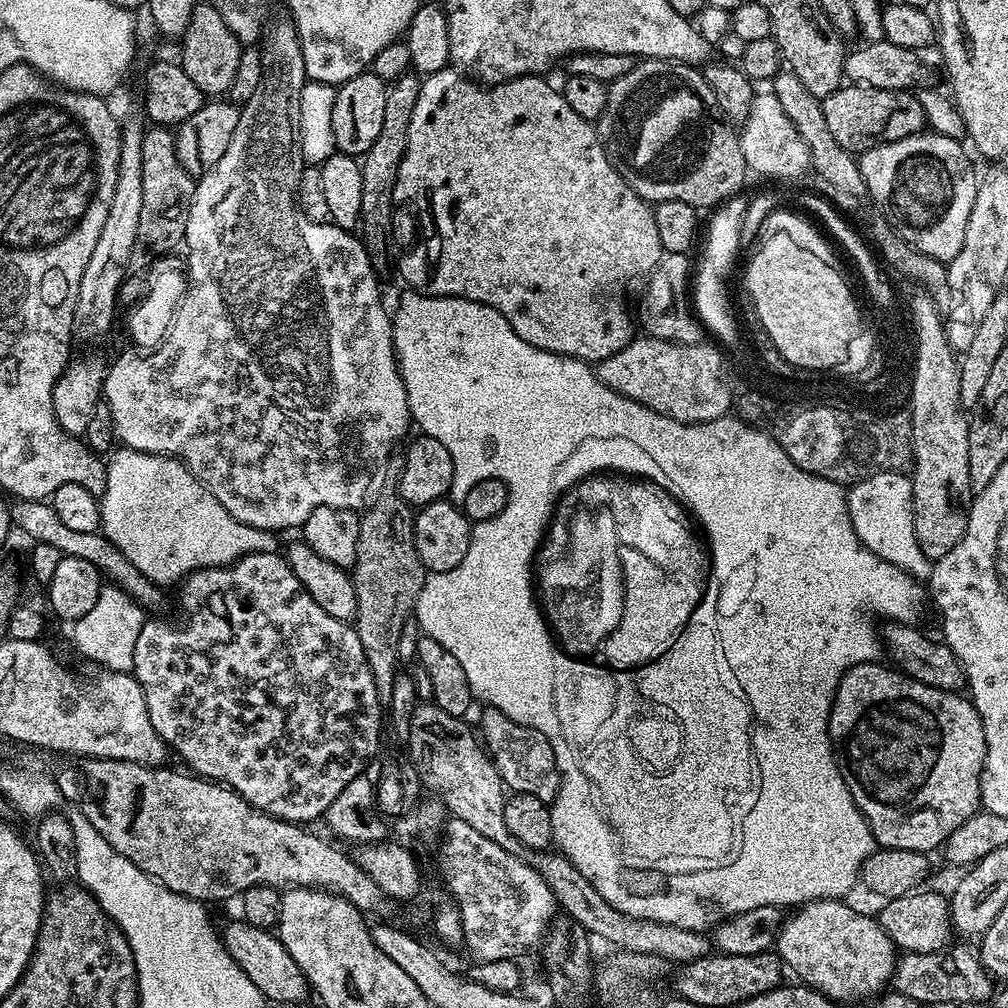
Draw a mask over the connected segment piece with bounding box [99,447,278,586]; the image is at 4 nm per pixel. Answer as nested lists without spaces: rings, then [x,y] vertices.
[[[126,447],[119,451],[113,451],[112,461],[109,459],[106,464],[106,486],[99,499],[100,522],[108,540],[114,542],[114,546],[118,546],[118,550],[122,550],[122,554],[126,554],[126,558],[146,574],[146,578],[161,586],[176,586],[199,568],[223,568],[255,552],[277,551],[277,537],[273,533],[235,520],[226,506],[214,498],[212,491],[179,460],[135,452]]]

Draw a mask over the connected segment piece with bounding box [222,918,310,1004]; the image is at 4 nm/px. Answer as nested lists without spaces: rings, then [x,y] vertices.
[[[237,918],[222,928],[222,939],[226,950],[232,955],[234,962],[238,962],[246,978],[250,978],[250,982],[254,982],[254,986],[258,986],[258,990],[263,992],[269,1001],[292,1004],[304,995],[309,995],[310,985],[304,972],[298,966],[298,962],[290,958],[290,950],[286,950],[275,931],[259,928],[243,918]]]

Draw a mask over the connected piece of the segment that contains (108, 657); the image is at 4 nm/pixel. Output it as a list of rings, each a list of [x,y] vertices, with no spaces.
[[[104,586],[94,607],[71,625],[72,640],[77,650],[86,659],[101,664],[101,669],[128,674],[134,666],[134,646],[138,643],[138,634],[142,634],[145,619],[145,611],[137,600],[131,600],[118,586]]]

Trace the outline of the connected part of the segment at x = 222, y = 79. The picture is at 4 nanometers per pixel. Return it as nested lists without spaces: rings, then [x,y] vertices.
[[[200,2],[193,8],[190,26],[184,31],[182,43],[184,49],[180,52],[178,63],[186,70],[186,75],[192,79],[194,86],[198,86],[198,90],[202,90],[209,97],[223,97],[238,72],[242,45],[211,2]]]

